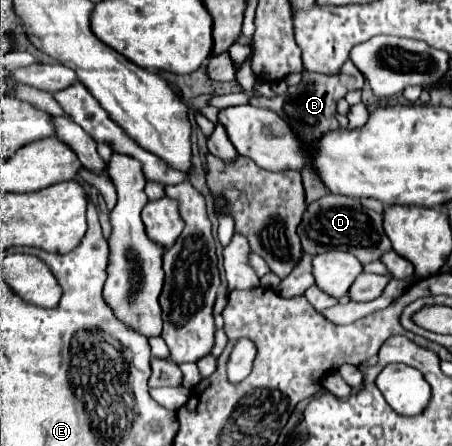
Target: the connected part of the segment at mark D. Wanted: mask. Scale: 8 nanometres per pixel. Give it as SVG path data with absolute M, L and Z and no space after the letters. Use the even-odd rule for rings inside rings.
M327 194L307 206L303 212L301 224L297 226L297 234L303 244L303 252L309 256L317 256L331 250L343 250L357 256L361 264L379 260L383 252L391 250L391 242L383 232L381 214L365 208L357 198Z

